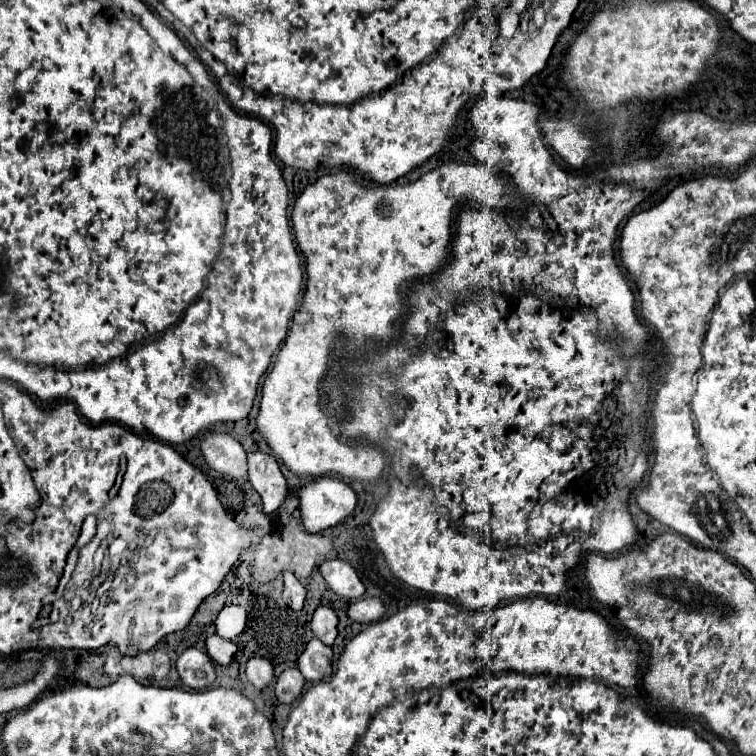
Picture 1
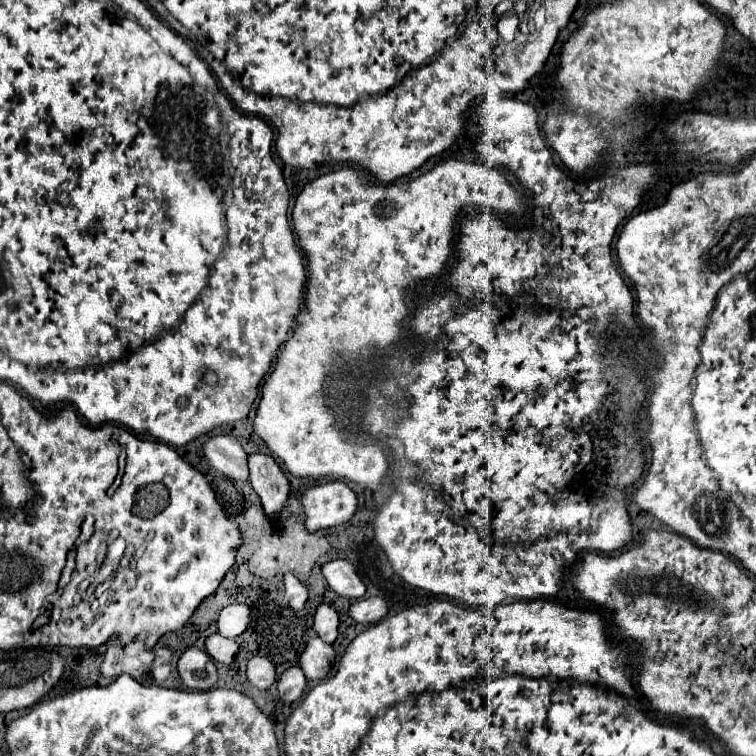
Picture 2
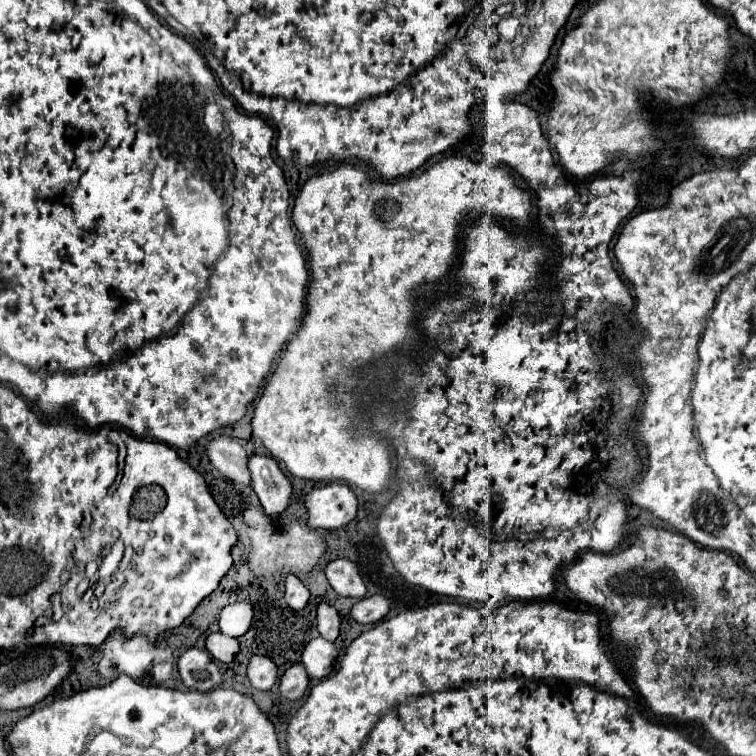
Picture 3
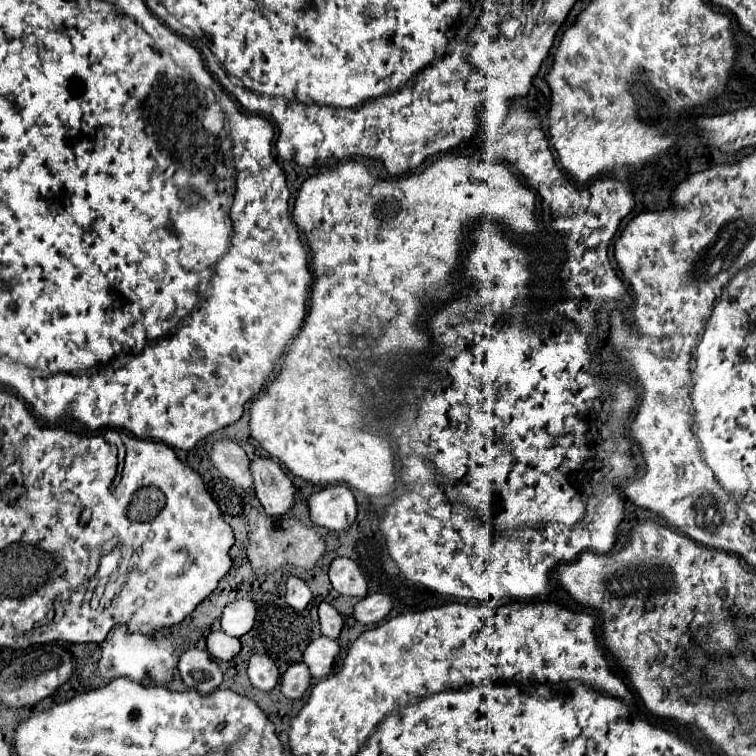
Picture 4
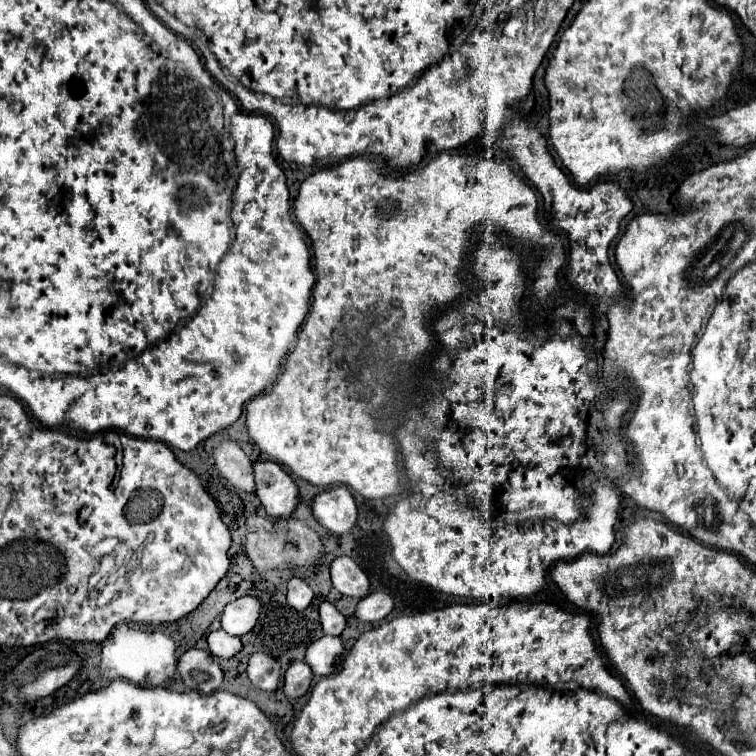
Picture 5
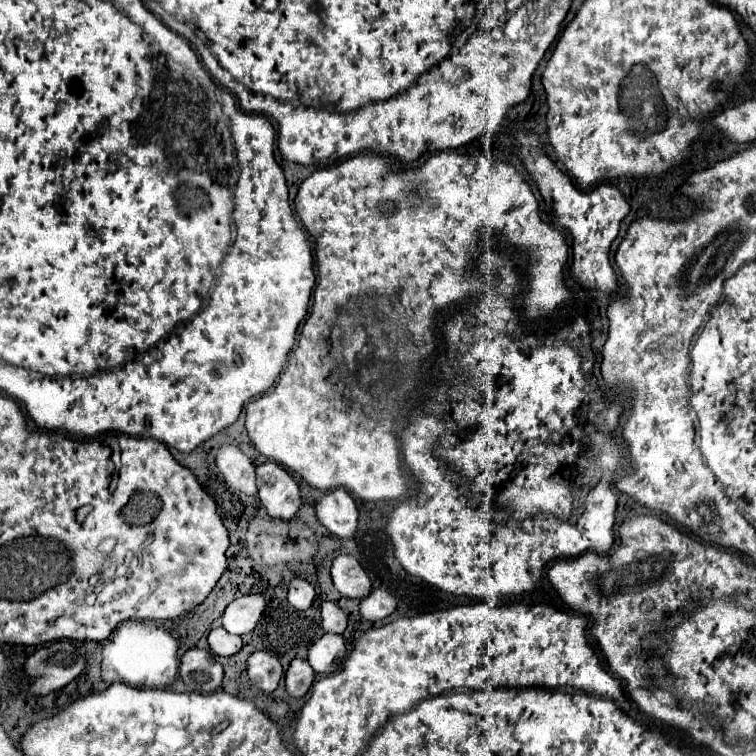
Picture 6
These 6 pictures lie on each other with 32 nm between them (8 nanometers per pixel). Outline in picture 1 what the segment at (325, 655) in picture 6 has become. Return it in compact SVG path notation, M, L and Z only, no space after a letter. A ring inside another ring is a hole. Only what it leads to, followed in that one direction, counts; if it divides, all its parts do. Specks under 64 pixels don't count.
M312 638L298 658L298 668L302 670L306 680L318 682L332 674L332 658L334 658L332 648L320 642L318 638Z

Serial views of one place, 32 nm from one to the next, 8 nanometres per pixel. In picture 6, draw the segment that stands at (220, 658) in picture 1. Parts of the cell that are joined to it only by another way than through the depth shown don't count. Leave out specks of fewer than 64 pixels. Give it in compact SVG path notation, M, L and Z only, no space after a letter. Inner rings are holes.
M214 628L208 636L210 650L218 656L232 656L242 648L242 638L226 632L224 628Z

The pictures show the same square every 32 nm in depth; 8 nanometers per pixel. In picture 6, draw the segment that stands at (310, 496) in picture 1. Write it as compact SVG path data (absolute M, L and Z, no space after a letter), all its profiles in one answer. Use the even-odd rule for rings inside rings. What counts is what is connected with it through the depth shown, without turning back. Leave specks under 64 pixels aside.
M338 488L316 502L318 520L338 538L354 538L358 530L358 508L352 496Z

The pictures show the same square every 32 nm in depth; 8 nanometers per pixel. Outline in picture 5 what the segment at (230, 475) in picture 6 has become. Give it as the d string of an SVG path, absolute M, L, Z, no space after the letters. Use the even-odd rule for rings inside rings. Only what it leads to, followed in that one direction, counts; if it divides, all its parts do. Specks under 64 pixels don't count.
M222 442L214 450L214 462L220 474L238 490L254 492L254 468L250 458L234 442Z

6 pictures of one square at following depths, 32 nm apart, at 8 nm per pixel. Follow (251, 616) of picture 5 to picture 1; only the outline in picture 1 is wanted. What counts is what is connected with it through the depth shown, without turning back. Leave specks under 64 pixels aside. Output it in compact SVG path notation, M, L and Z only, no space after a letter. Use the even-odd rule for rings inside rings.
M226 606L216 618L216 634L222 638L238 636L248 622L248 612L242 606Z

